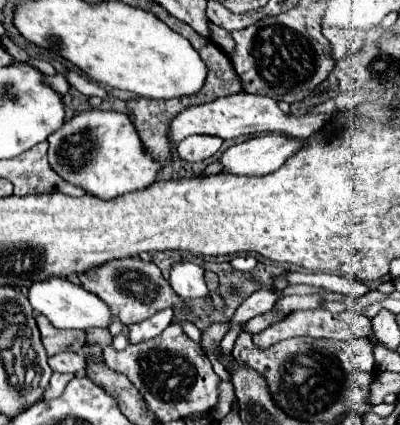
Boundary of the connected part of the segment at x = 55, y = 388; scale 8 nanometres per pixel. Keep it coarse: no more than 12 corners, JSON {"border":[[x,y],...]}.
{"border":[[52,374],[42,400],[60,396],[74,374]]}

